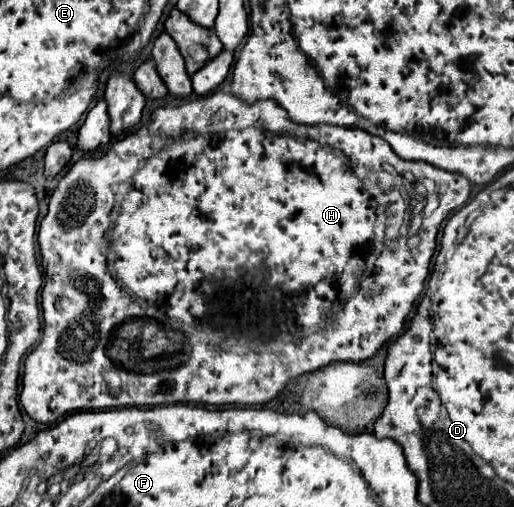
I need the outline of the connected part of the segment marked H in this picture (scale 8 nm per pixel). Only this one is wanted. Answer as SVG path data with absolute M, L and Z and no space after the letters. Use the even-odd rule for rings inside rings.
M215 90L215 92L211 92L211 94L207 94L207 96L195 96L195 98L173 98L173 100L169 100L169 102L167 102L167 104L163 104L163 106L161 106L161 108L157 108L157 110L155 110L155 112L153 112L153 114L151 114L151 116L149 116L149 120L147 120L147 124L143 124L143 126L141 126L141 128L139 128L139 130L133 130L133 132L129 132L129 134L127 134L127 136L123 136L123 138L121 138L121 140L117 140L117 142L113 142L113 144L111 144L111 146L109 146L109 148L107 148L107 150L105 150L105 154L103 154L103 156L99 156L99 154L89 154L89 156L83 156L83 158L81 158L81 160L77 160L77 162L75 162L75 164L73 164L73 166L71 166L71 168L69 168L69 172L67 172L67 174L65 174L65 176L63 176L63 178L61 178L61 182L59 182L59 184L57 184L57 188L55 188L55 190L53 190L53 194L51 194L51 200L49 200L49 212L47 212L47 216L45 216L45 218L43 218L43 222L41 222L41 228L39 228L39 248L41 248L41 258L43 258L43 270L45 270L45 286L43 286L43 304L41 304L41 306L43 306L43 320L45 320L45 326L43 326L43 338L41 338L41 342L39 342L39 344L37 344L37 350L35 350L35 348L33 348L33 352L31 352L31 354L29 354L29 356L27 356L27 360L25 360L25 374L23 374L23 388L21 388L21 396L19 396L19 402L21 402L21 406L23 406L23 410L25 410L25 412L27 412L27 414L29 414L29 416L31 416L31 418L33 418L33 420L35 420L35 422L41 422L41 424L55 424L55 422L57 422L57 420L61 420L61 418L63 418L63 416L67 416L67 414L71 414L71 412L81 412L81 408L83 408L83 410L95 410L95 408L125 408L125 406L163 406L163 404L175 404L175 402L201 402L201 404L219 404L219 406L221 406L221 404L245 404L245 406L247 406L247 404L265 404L265 402L269 402L269 400L273 400L273 398L277 398L277 396L279 396L279 394L281 394L281 392L283 392L283 390L285 390L285 386L287 386L287 382L289 382L289 380L295 380L295 378L299 378L299 376L303 376L303 374L307 374L307 372L313 372L313 370L317 370L317 368L323 368L323 366L325 366L325 364L331 364L331 362L339 362L339 360L349 360L349 362L363 362L363 360L367 360L367 358L373 358L373 356L375 356L375 354L377 354L377 350L379 350L379 348L381 348L381 346L383 346L383 344L385 344L385 342L389 342L389 340L391 340L391 338L393 338L393 336L397 336L397 334L399 334L399 332L401 332L401 330L403 330L403 324L405 324L405 320L407 320L407 316L409 316L409 312L411 312L411 308L413 308L413 304L415 304L415 300L417 300L417 298L419 298L419 294L421 294L421 292L423 292L423 282L425 282L425 278L427 278L427 274L429 274L429 262L431 262L431 256L433 256L433 252L435 252L435 240L437 240L437 230L439 230L439 226L441 226L441 222L443 222L443 220L445 220L445 218L447 218L447 216L449 216L449 214L451 214L451 212L453 212L453 210L457 210L457 208L461 208L461 206L463 206L463 204L465 204L465 202L467 202L467 200L469 200L469 194L471 194L471 182L469 182L469 180L467 180L467 178L465 178L465 176L461 176L461 174L457 174L457 172L445 172L445 170L439 170L439 168L435 168L435 166L431 166L431 164L425 164L425 162L417 162L417 160L403 160L403 158L399 158L399 156L397 156L397 154L395 154L395 152L393 152L393 150L391 150L391 146L389 146L389 144L387 144L387 142L385 142L385 140L383 140L383 138L379 138L379 136L373 136L373 134L369 134L369 132L365 132L365 130L355 130L355 128L337 128L337 126L329 126L329 124L319 124L319 126L303 126L303 124L295 124L295 122L291 122L291 120L289 120L289 118L287 118L287 112L285 112L285 110L283 110L283 108L281 108L281 106L279 106L279 104L277 104L277 102L275 102L275 100L259 100L259 102L253 102L253 104L247 104L247 102L243 102L243 100L241 100L241 98L237 98L237 96L233 96L233 94L231 94L231 92L223 92L223 90ZM223 110L231 110L231 118L221 118L221 116L223 116ZM355 158L357 158L357 160L381 160L381 162L383 162L383 160L385 160L385 162L387 162L387 164L393 164L393 166L395 166L395 170L397 170L397 172L399 172L399 174L401 174L401 172L405 172L405 170L407 170L407 172L411 172L411 174L413 174L413 176L415 176L415 178L417 178L417 180L421 180L421 178L429 178L429 180L433 180L433 182L435 182L435 184L437 184L437 192L439 192L439 206L437 206L437 216L433 216L433 220L429 220L429 216L427 216L427 218L425 218L425 220L423 220L423 230L419 230L419 236L421 236L421 242L419 242L419 246L417 246L417 247L414 247L414 248L409 248L409 247L408 247L408 246L407 246L407 244L406 244L406 242L405 242L405 244L403 244L403 242L395 242L395 244L394 244L394 246L393 246L393 247L392 247L392 248L391 248L391 249L390 249L390 250L391 250L391 253L392 253L392 256L389 256L389 254L387 254L387 252L383 252L383 254L381 254L381 258L379 258L379 257L378 257L378 258L377 258L377 260L376 260L376 262L375 262L375 272L373 272L373 274L371 274L371 276L369 276L369 274L367 274L367 268L365 268L365 254L369 254L369 250L371 250L371 240L373 240L373 230L375 230L375 220L377 220L377 216L375 216L375 206L377 206L377 200L375 200L375 198L373 198L373 196L371 196L371 194L369 194L369 192L367 192L367 190L365 190L365 186L363 186L363 184L361 184L361 178L359 178L359 176L357 176L357 174L355 174L355 172L353 172L353 170L351 170L351 168L349 168L349 160L355 160ZM123 180L131 180L131 186L133 186L133 190L131 190L131 192L129 192L129 194L125 194L125 198L123 198L123 202L121 202L121 210L119 210L119 214L117 214L117 216L115 216L115 220L113 220L113 222L111 222L111 220L109 220L109 214L111 214L111 208L113 208L113 196L111 196L111 194L113 194L113 192L111 192L111 184L119 184L119 182L123 182ZM107 244L111 244L111 252L113 252L113 268L111 268L111 270L109 270L109 266L107 266L107 250L109 250L109 246L107 246ZM121 286L125 286L125 288L127 288L127 290L129 290L129 292L131 292L131 294L133 294L133 296L127 296L127 294L125 294L125 290L123 290L123 288L121 288ZM155 320L157 320L157 322L161 322L161 324L165 324L165 326L167 326L167 328L173 328L173 330L179 330L179 332L185 332L185 334L187 334L187 336L191 336L191 334L197 334L197 336L209 336L209 345L208 345L208 344L205 344L205 343L202 343L202 342L201 342L201 341L200 341L200 340L195 340L195 342L196 342L196 343L194 343L194 344L193 344L193 346L192 346L192 347L193 347L193 348L192 348L192 350L191 350L191 346L189 346L189 342L187 342L187 340L183 340L183 344L177 344L177 342L173 342L173 340L169 340L169 338L167 338L167 336L165 336L165 332L163 332L163 330L161 330L161 328L159 328L159 324L157 324L157 322L155 322ZM115 326L119 326L119 328L117 328L117 330L115 330L115 332L113 332L113 340L111 340L111 346L109 346L109 358L111 358L111 360L113 360L113 362L115 362L115 366L117 366L117 368L123 368L123 370L129 370L129 372L139 372L139 374L135 374L135 376L127 376L127 374L125 374L125 376L107 376L107 372L111 372L111 370L115 370L115 366L113 366L113 362L111 362L111 360L109 360L109 358L107 358L107 354L105 354L105 346L107 346L107 342L109 342L109 336L111 336L111 330L113 330L113 328L115 328ZM211 335L221 335L221 336L223 336L223 338L220 338L220 339L219 339L219 338L214 338L214 344L211 344L211 343L210 343L210 336L211 336ZM217 352L219 352L219 362L215 362L215 364L211 364L211 378L145 378L145 374L151 374L151 372L159 372L159 370L167 370L167 368L177 368L177 366L183 366L183 364L187 364L187 362L189 362L189 365L194 365L194 366L195 366L195 367L194 367L194 368L195 368L195 370L197 370L197 372L201 372L201 368L205 368L205 364L209 364L209 356L213 356L213 354L217 354Z

